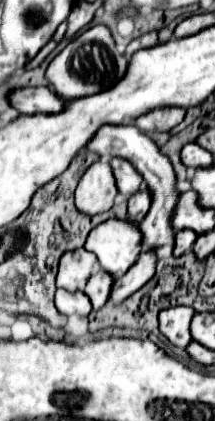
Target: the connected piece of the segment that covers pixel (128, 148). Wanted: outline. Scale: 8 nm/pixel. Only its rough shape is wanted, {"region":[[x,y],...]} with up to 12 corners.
{"region":[[102,125],[88,151],[130,161],[152,205],[142,249],[174,247],[180,189],[170,159],[134,125]]}

